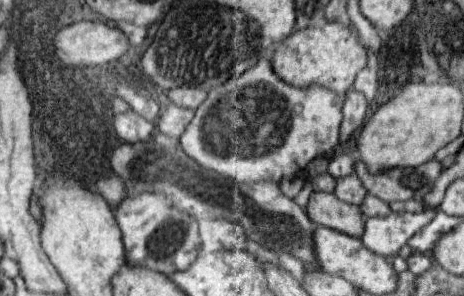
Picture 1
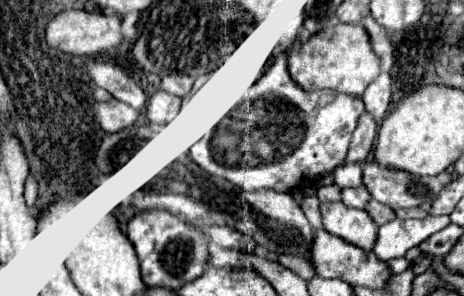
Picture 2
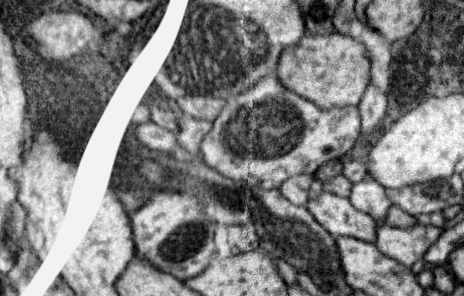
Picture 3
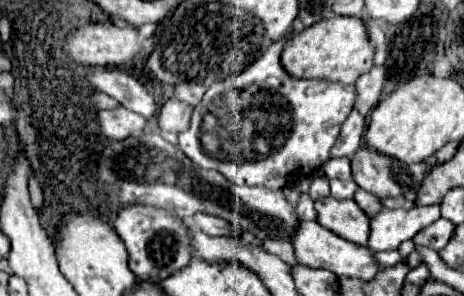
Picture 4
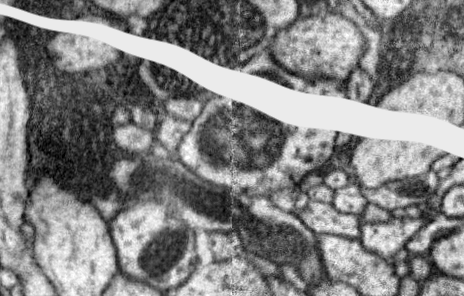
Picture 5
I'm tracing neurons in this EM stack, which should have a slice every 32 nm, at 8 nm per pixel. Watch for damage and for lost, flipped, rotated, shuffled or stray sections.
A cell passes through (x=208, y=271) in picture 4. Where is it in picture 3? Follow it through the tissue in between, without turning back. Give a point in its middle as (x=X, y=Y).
(x=246, y=295)

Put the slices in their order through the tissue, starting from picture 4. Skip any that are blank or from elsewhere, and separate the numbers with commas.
4, 2, 1, 5, 3

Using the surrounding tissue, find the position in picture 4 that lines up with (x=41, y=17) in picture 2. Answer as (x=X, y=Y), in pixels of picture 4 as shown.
(x=56, y=30)

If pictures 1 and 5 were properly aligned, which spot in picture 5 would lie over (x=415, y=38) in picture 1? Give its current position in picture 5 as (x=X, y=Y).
(x=419, y=26)

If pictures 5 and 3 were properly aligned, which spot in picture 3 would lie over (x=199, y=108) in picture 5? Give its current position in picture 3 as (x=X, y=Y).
(x=219, y=105)

